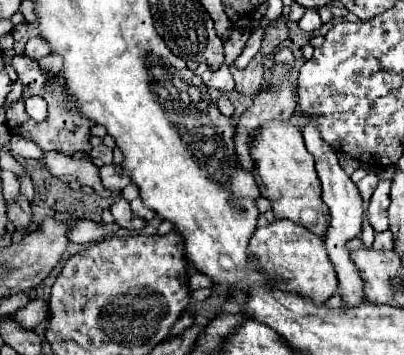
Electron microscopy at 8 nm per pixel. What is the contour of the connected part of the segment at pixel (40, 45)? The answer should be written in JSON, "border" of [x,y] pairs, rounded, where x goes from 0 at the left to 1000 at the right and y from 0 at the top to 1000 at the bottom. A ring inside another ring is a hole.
{"border":[[[72,107],[62,124],[62,158],[77,169],[101,169],[121,152],[121,130],[101,107]]]}

